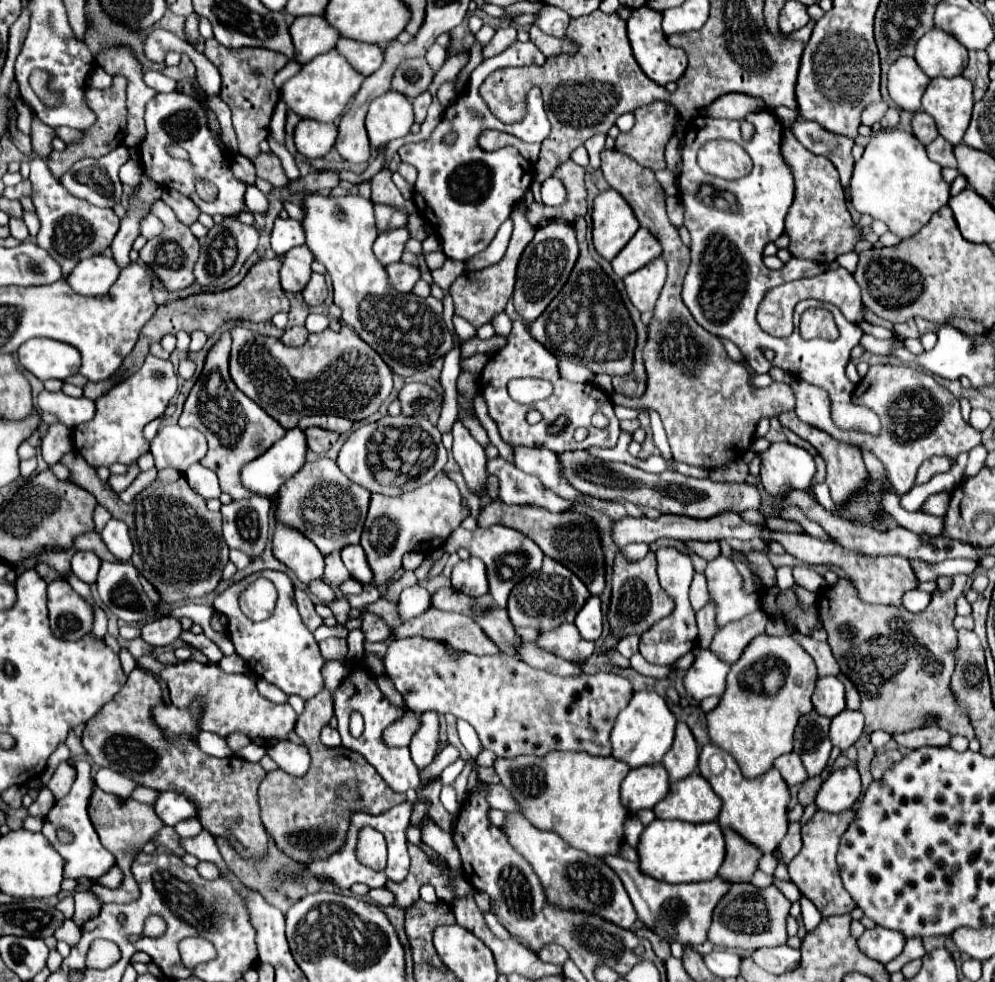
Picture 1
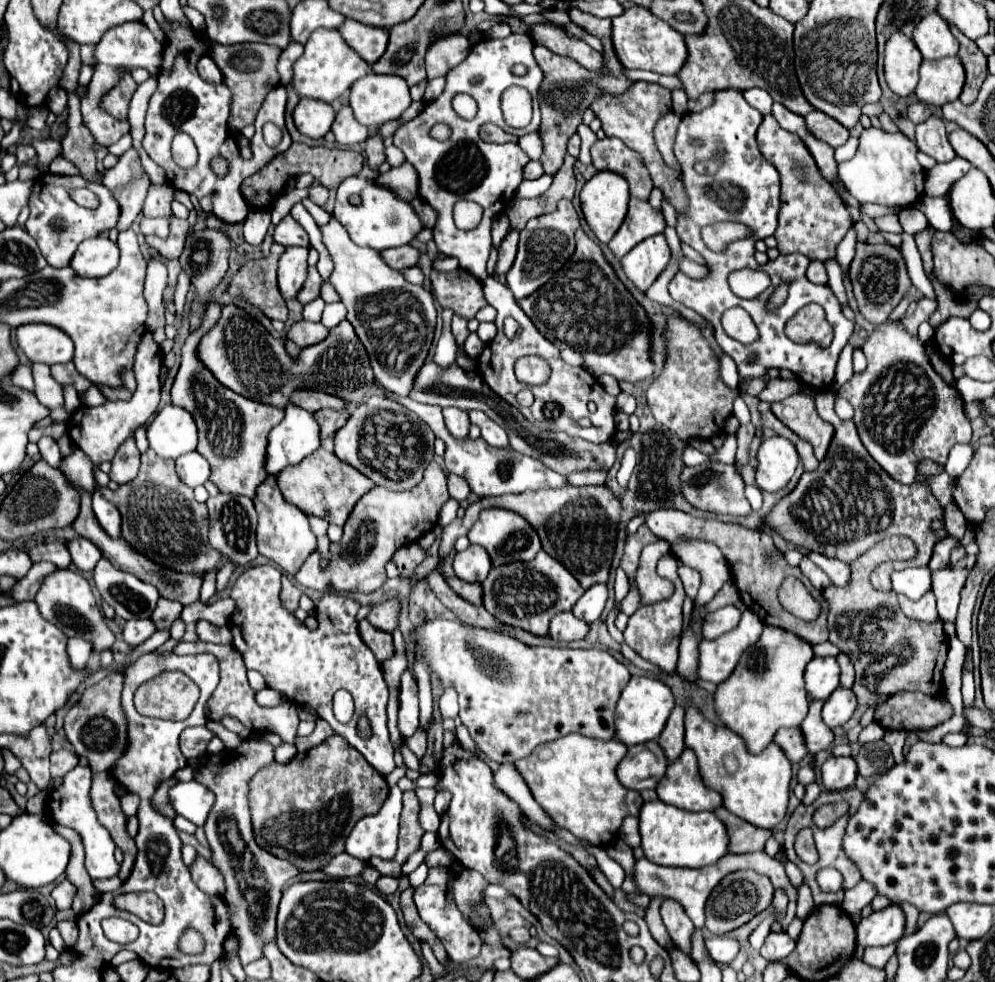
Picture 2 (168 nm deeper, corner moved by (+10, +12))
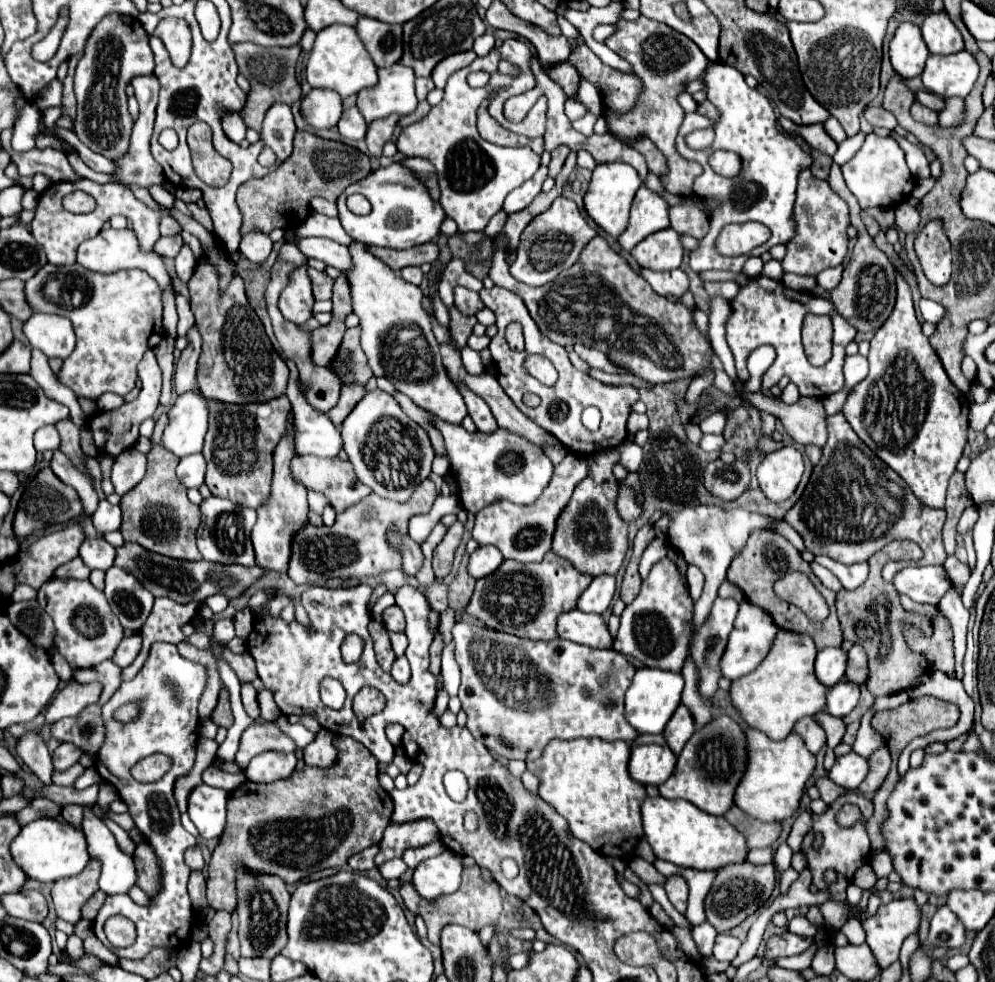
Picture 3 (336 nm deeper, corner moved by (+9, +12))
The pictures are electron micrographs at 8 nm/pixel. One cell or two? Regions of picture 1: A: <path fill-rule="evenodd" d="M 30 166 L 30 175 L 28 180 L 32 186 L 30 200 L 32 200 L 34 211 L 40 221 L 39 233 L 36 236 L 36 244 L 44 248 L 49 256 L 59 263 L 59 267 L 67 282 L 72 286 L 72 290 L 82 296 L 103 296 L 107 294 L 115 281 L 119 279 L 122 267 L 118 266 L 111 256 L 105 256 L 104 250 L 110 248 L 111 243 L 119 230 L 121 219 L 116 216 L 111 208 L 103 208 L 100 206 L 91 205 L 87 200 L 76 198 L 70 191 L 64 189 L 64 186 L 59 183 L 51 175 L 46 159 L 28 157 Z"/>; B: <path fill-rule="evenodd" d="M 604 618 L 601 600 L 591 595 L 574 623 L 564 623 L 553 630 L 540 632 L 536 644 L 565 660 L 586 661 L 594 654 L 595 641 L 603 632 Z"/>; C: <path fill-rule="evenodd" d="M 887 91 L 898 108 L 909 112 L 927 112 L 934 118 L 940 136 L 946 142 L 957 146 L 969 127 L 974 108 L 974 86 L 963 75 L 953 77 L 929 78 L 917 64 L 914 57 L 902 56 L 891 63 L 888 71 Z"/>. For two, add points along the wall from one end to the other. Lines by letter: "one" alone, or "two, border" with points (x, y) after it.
A: two, border (102, 253), (85, 257), (65, 277)
B: two, border (574, 623), (578, 632), (594, 643)
C: two, border (932, 79), (926, 86), (921, 99), (922, 110)

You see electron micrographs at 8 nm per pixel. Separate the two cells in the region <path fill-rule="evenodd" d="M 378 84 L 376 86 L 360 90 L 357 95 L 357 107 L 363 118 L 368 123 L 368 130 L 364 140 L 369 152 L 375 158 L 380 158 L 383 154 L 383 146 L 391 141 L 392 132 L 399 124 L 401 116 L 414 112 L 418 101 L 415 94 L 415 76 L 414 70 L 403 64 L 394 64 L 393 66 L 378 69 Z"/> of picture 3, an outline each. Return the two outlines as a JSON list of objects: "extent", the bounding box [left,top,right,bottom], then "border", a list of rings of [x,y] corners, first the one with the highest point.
[{"extent":[357,64,417,123],"border":[[[403,64],[378,69],[378,84],[360,90],[357,107],[367,123],[390,117],[390,114],[410,114],[417,108],[414,70]]]},{"extent":[364,114,401,158],"border":[[[390,114],[390,117],[378,119],[377,121],[368,123],[368,130],[364,140],[369,152],[375,158],[380,158],[383,154],[383,146],[386,142],[391,141],[392,132],[399,124],[401,114]]]}]

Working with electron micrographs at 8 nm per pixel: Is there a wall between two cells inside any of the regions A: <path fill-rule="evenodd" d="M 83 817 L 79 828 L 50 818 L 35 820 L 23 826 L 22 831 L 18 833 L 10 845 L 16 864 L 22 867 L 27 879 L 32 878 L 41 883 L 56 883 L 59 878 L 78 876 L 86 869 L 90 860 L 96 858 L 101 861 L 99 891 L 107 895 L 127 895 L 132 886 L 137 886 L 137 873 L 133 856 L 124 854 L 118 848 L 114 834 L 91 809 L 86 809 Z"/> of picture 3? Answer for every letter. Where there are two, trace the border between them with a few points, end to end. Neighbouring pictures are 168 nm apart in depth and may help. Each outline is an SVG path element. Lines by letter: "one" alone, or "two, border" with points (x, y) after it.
A: two, border (81, 826), (85, 835), (86, 848), (91, 858)

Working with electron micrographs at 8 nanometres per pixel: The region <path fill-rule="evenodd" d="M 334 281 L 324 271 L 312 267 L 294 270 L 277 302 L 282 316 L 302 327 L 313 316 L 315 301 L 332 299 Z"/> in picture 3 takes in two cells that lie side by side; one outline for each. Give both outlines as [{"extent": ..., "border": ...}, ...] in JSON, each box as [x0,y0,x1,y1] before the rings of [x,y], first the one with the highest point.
[{"extent":[277,266,315,327],"border":[[[302,266],[292,272],[290,281],[280,294],[277,302],[278,309],[286,320],[302,327],[313,316],[314,303],[315,298],[307,266]]]},{"extent":[307,267,335,301],"border":[[[307,267],[307,273],[311,281],[315,301],[331,300],[335,279],[332,279],[324,271],[315,270],[312,267]]]}]

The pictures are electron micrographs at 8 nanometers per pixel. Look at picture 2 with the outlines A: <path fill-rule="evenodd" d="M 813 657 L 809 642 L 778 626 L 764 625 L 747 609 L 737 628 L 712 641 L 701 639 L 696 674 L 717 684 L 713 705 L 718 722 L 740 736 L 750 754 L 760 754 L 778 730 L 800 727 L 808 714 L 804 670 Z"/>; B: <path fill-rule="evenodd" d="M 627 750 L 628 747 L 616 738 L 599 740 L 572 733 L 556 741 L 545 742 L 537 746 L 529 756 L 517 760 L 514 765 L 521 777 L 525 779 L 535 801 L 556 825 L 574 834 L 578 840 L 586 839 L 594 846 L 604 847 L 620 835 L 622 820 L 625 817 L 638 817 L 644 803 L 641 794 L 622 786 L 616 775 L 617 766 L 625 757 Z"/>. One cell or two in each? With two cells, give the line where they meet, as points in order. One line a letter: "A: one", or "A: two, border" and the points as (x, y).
A: two, border (764, 625), (756, 640), (738, 657), (732, 671), (717, 685)
B: one

